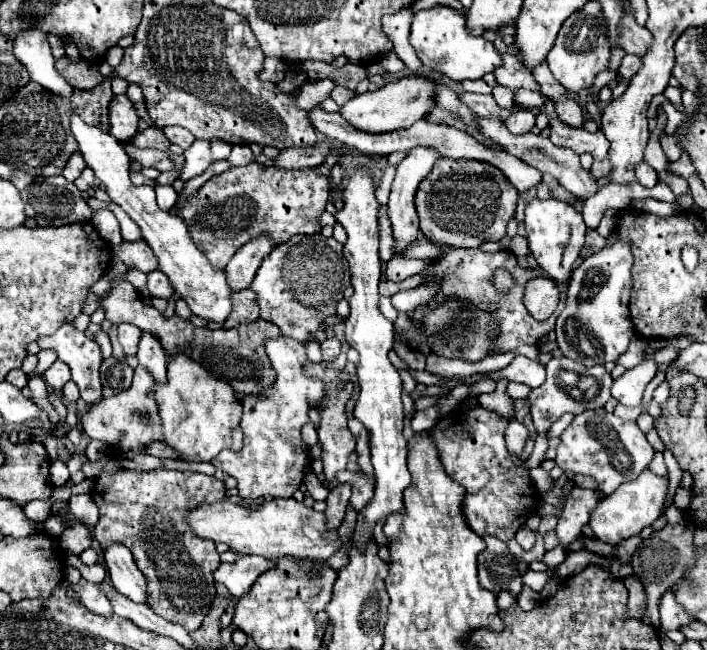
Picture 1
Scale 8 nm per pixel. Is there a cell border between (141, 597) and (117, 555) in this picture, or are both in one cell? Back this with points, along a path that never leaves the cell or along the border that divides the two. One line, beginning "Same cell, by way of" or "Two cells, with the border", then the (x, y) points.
Same cell, by way of (125, 575)

